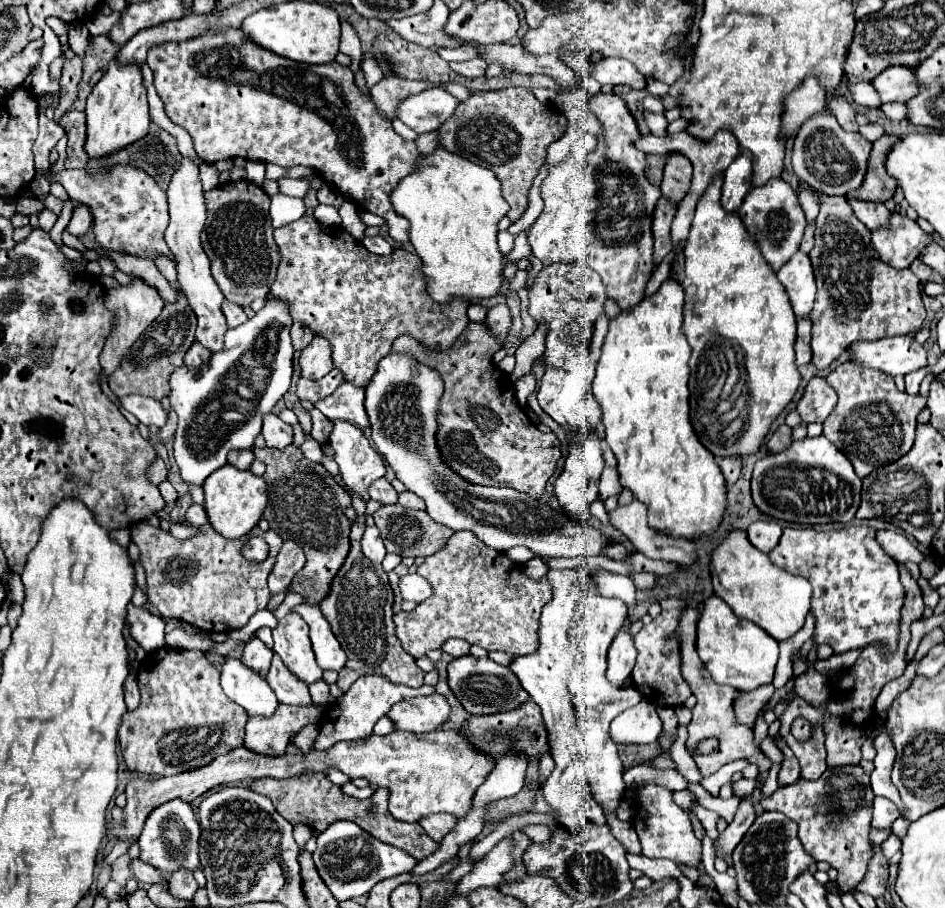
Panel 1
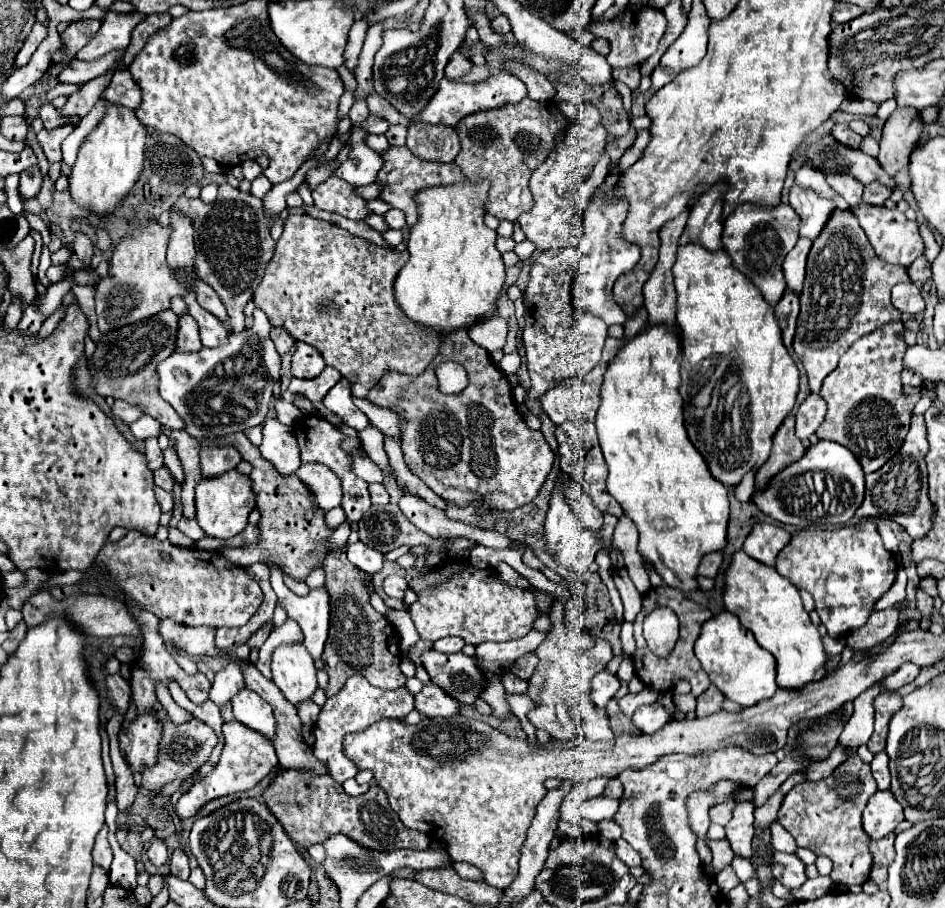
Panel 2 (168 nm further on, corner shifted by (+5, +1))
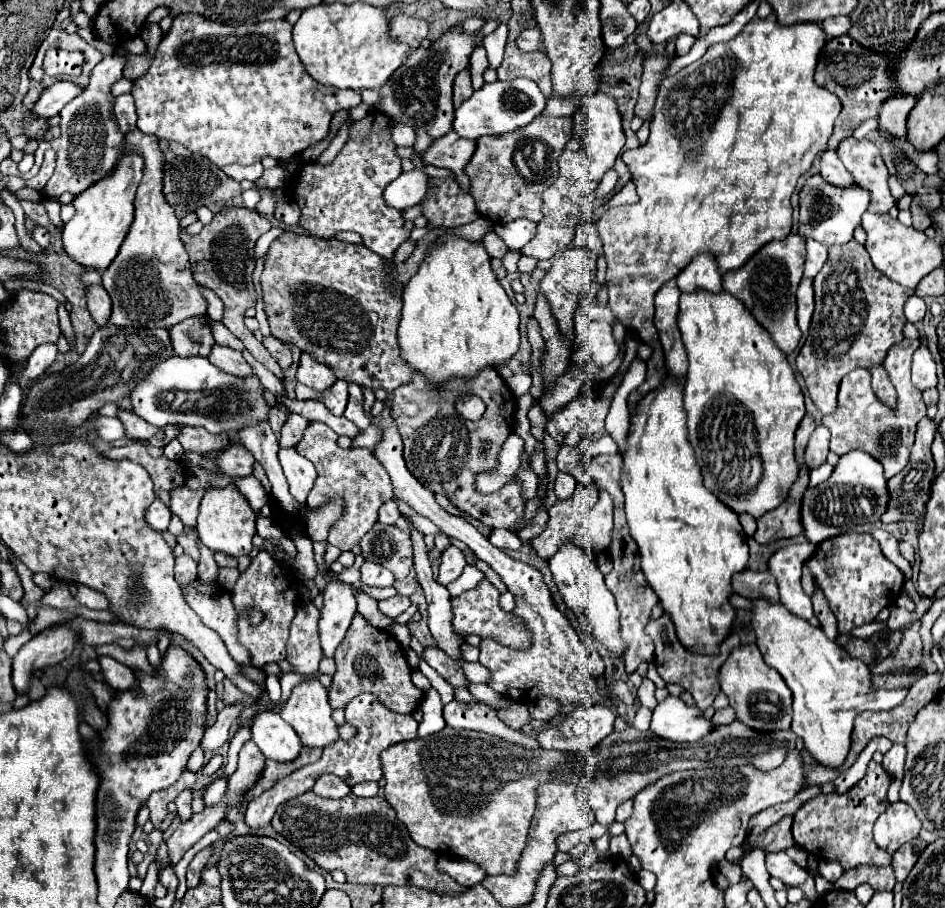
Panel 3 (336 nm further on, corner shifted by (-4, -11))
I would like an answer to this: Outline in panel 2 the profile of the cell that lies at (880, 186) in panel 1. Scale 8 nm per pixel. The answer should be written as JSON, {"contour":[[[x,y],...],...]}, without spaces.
{"contour":[[[897,107],[885,121],[877,161],[891,177],[907,165],[911,149],[915,149],[915,143],[921,139],[921,131],[923,121],[919,117],[919,109]]]}

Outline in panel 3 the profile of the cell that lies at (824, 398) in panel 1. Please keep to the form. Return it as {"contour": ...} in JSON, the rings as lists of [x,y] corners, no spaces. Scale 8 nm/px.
{"contour":[[[818,425],[814,429],[814,433],[810,435],[810,441],[806,445],[806,465],[810,469],[818,467],[820,463],[826,461],[826,455],[828,455],[828,443],[830,443],[830,431],[824,427],[824,425]]]}

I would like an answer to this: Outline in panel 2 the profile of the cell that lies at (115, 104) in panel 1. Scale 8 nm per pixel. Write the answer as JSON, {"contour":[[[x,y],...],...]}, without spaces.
{"contour":[[[109,105],[103,121],[95,131],[91,131],[79,149],[77,163],[69,175],[71,199],[97,217],[109,217],[139,179],[139,173],[143,169],[143,147],[145,127],[135,117],[135,111],[119,105]]]}

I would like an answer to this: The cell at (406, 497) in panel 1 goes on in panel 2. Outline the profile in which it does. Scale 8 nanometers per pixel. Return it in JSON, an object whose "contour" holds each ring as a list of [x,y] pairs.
{"contour":[[[403,495],[399,501],[399,509],[417,529],[423,529],[431,537],[443,537],[443,539],[467,537],[477,543],[479,529],[449,519],[441,509],[425,503],[423,499],[417,499],[413,495]]]}

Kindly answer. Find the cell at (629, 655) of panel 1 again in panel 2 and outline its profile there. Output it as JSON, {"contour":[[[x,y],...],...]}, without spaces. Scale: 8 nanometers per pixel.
{"contour":[[[607,669],[597,673],[591,679],[591,703],[595,707],[605,707],[607,701],[617,693],[619,689],[619,681],[615,675],[611,675]]]}

